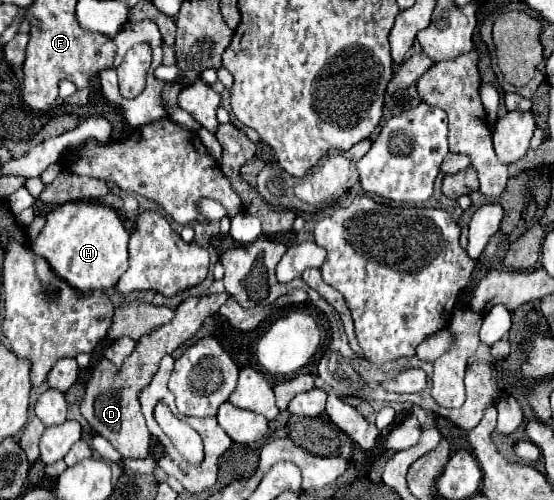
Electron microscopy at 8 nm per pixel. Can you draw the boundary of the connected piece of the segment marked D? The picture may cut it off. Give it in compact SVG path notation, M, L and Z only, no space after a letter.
M228 293L208 295L208 297L190 297L190 299L182 301L170 323L148 331L146 335L142 335L136 341L134 353L130 355L130 359L126 359L122 363L120 369L116 365L106 365L106 359L102 359L96 365L96 369L94 369L94 373L92 373L88 385L86 385L86 395L80 403L80 413L90 423L92 431L106 437L122 457L130 457L130 459L148 457L150 431L148 431L144 417L140 413L138 395L156 375L160 359L164 355L170 355L182 343L186 343L202 327L204 319L214 315L226 299L228 299Z

